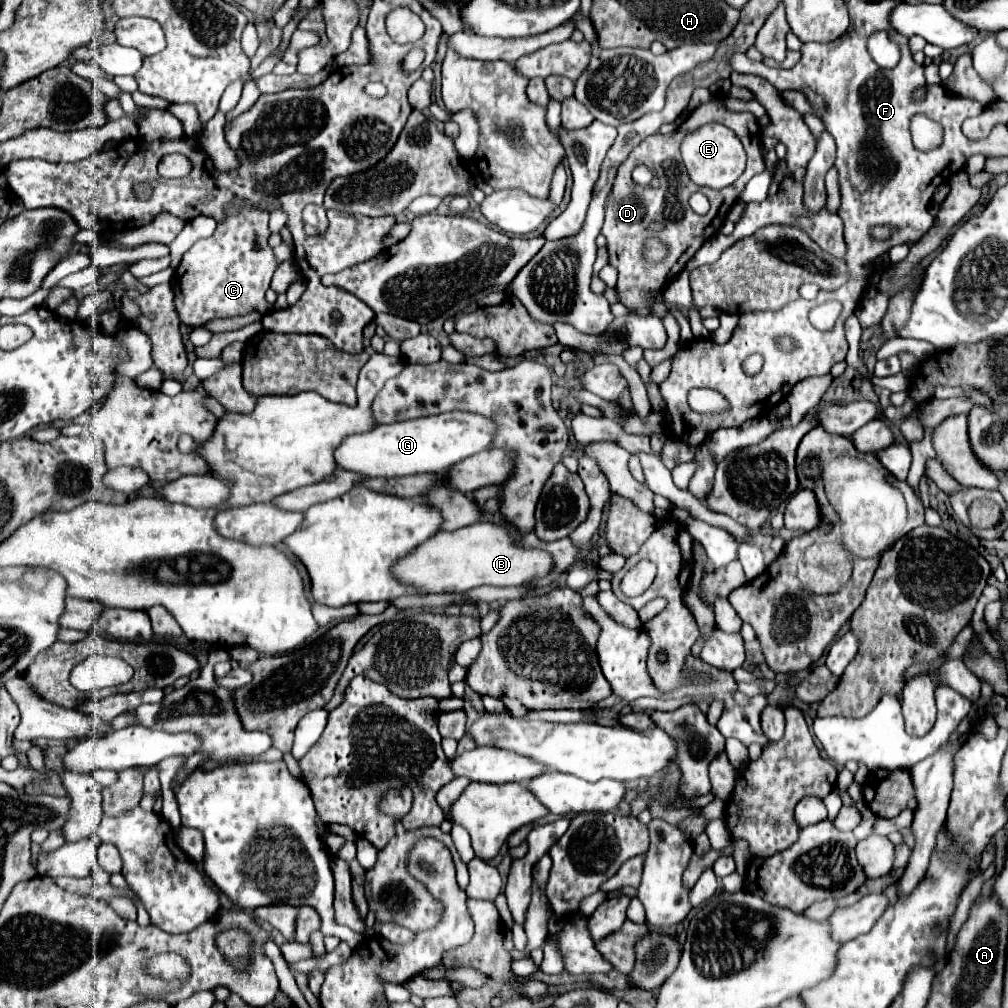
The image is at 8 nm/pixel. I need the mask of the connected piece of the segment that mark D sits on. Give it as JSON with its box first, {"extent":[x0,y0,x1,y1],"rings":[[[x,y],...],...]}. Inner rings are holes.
{"extent":[601,102,765,316],"rings":[[[707,102],[699,108],[695,108],[691,112],[691,116],[675,132],[647,136],[637,148],[633,148],[629,158],[617,170],[611,194],[609,194],[607,204],[605,204],[605,224],[601,228],[601,234],[607,238],[609,264],[619,270],[617,292],[619,292],[621,302],[627,308],[631,308],[635,314],[645,316],[649,302],[655,298],[655,296],[647,296],[647,294],[653,294],[659,288],[663,288],[665,282],[669,282],[673,276],[677,276],[685,268],[689,258],[693,258],[693,254],[703,246],[703,242],[707,242],[717,232],[717,228],[723,226],[725,214],[737,202],[745,184],[755,174],[761,174],[763,170],[765,170],[765,162],[763,162],[763,156],[761,156],[761,128],[759,128],[757,118],[751,116],[751,114],[727,112],[717,102]],[[707,122],[727,122],[727,126],[739,136],[739,140],[745,146],[747,168],[741,174],[741,178],[735,184],[731,184],[729,188],[713,190],[713,192],[709,190],[711,210],[709,210],[709,214],[699,216],[689,206],[689,196],[693,192],[697,192],[699,186],[695,186],[689,180],[689,176],[683,168],[681,154],[679,154],[679,144],[681,144],[683,136],[687,136],[691,130],[697,130],[699,126],[703,126]],[[639,164],[645,164],[653,170],[653,180],[647,186],[639,186],[631,180],[631,172]],[[655,220],[667,224],[667,234],[661,236],[661,240],[665,242],[665,246],[669,250],[667,256],[665,256],[665,270],[647,270],[647,268],[643,268],[643,242],[647,240],[645,228]]]}

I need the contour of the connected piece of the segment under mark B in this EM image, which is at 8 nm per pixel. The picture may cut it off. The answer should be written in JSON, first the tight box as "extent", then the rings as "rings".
{"extent":[391,522,551,594],"rings":[[[475,522],[471,526],[463,526],[459,530],[453,532],[437,532],[433,534],[429,540],[425,540],[423,544],[419,544],[417,548],[413,548],[409,554],[405,554],[403,558],[395,560],[391,566],[391,574],[405,586],[413,586],[419,592],[425,594],[441,594],[441,592],[465,592],[483,584],[489,586],[521,586],[527,580],[545,576],[551,570],[551,556],[547,552],[539,552],[539,550],[525,550],[519,548],[511,536],[507,534],[507,530],[503,526],[497,526],[493,522]]]}

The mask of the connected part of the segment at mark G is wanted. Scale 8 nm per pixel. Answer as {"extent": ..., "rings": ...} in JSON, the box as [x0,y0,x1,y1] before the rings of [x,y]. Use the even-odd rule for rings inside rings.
{"extent":[335,412,495,478],"rings":[[[447,412],[393,424],[375,424],[369,432],[347,436],[335,450],[335,462],[339,468],[369,478],[395,478],[419,472],[435,474],[463,458],[487,450],[493,434],[495,424],[471,412]]]}

